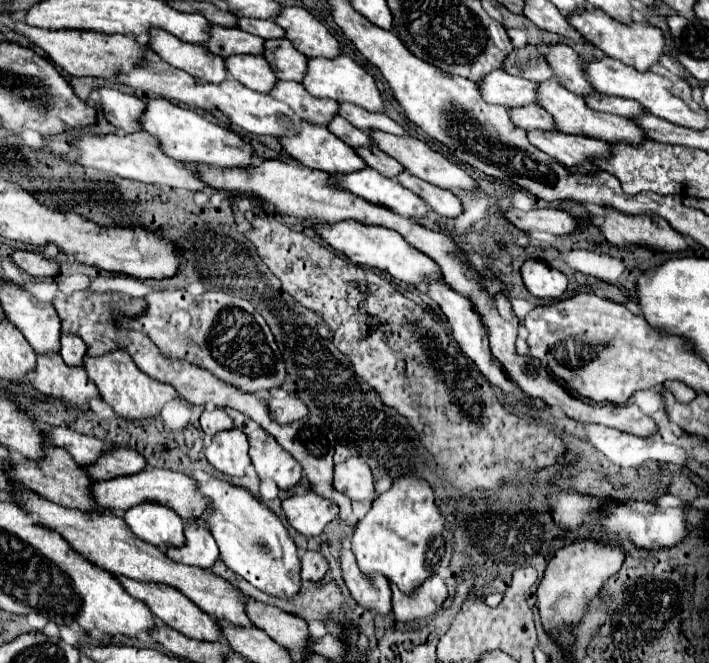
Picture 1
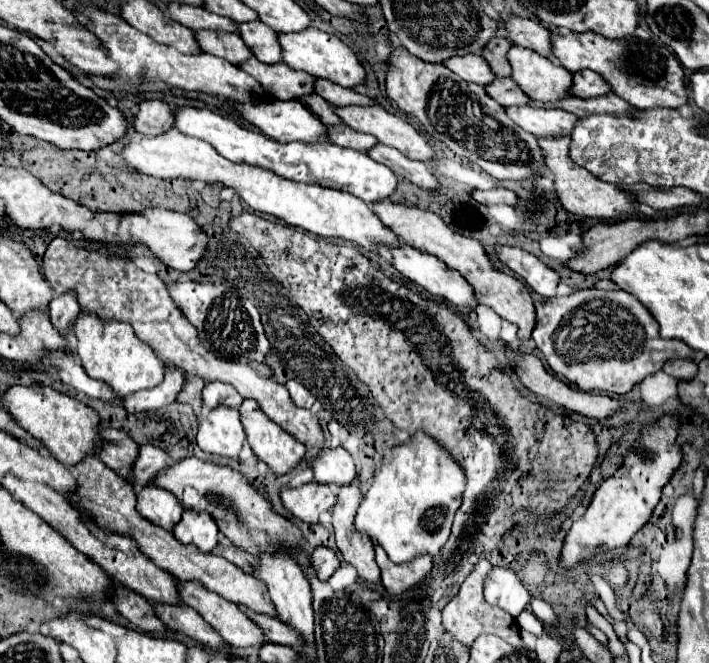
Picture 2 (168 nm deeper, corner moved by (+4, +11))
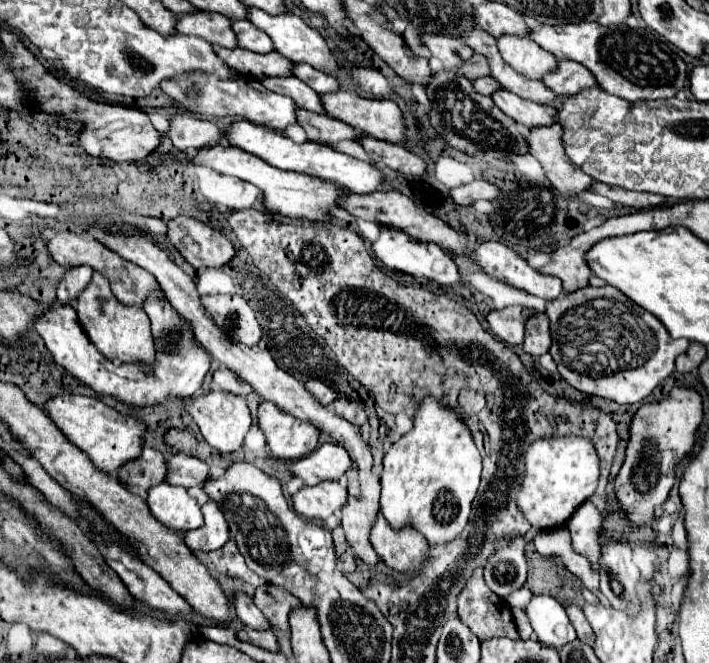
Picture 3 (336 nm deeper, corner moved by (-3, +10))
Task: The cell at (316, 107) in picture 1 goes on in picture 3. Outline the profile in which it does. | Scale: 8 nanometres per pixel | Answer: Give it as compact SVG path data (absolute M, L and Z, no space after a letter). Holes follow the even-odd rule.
M213 46L215 54L231 68L247 74L249 78L267 78L267 76L291 76L291 62L279 52L257 54L243 48L221 48Z

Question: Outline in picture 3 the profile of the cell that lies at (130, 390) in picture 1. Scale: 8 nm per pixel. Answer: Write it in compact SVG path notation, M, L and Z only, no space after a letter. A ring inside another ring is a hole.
M95 272L91 282L87 284L87 290L79 294L77 300L77 316L79 322L89 336L89 340L99 348L99 352L109 358L109 360L121 360L121 362L145 362L147 368L153 366L155 358L155 348L153 348L153 338L151 338L151 328L149 328L149 316L145 314L143 308L137 306L123 306L109 288L107 278L103 274Z

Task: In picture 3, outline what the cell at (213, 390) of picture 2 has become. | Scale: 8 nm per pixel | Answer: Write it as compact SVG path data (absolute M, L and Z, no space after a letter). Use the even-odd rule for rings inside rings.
M225 366L217 368L213 374L213 384L221 390L233 392L237 396L247 396L251 392L251 386L247 386L247 382L241 382L241 378L237 378L231 370L227 370Z

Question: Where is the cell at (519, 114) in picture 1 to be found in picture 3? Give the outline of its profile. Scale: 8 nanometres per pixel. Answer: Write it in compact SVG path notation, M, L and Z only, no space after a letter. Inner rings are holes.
M483 76L483 78L473 80L473 88L475 88L479 94L489 96L489 94L493 94L495 90L499 90L501 86L499 86L499 82L495 82L495 78L491 78L491 76Z

